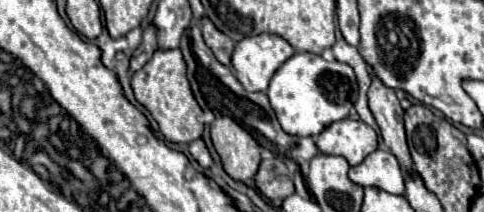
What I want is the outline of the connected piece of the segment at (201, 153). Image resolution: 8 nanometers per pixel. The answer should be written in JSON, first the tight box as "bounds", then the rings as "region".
{"bounds":[189,139,213,167],"region":[[[195,139],[195,141],[189,145],[189,153],[193,155],[193,159],[195,159],[201,167],[211,167],[211,165],[213,165],[213,159],[211,159],[209,149],[205,147],[203,139]]]}

